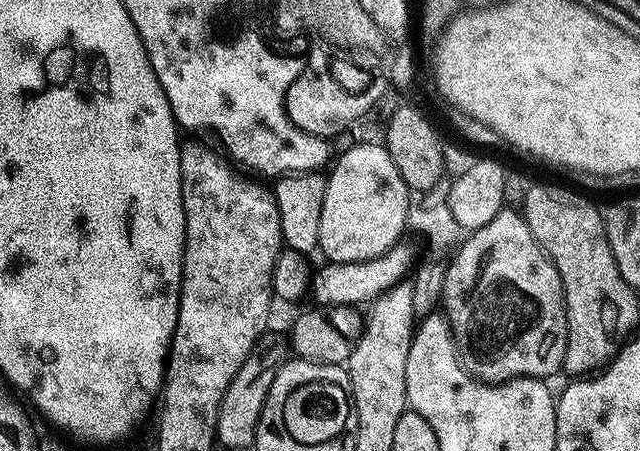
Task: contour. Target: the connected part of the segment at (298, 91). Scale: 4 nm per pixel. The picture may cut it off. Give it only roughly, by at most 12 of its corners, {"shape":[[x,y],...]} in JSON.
{"shape":[[310,46],[287,92],[287,114],[311,137],[332,139],[382,99],[372,80],[349,94],[329,56]]}

